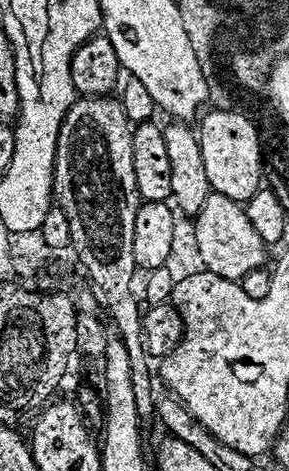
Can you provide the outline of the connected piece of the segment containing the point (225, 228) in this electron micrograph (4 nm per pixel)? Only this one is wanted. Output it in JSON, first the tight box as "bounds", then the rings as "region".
{"bounds":[193,191,267,281],"region":[[[210,191],[203,210],[199,210],[193,220],[195,238],[199,241],[199,251],[205,263],[206,272],[214,272],[228,280],[241,281],[251,270],[266,267],[267,245],[252,225],[246,209],[240,203],[223,194]]]}

